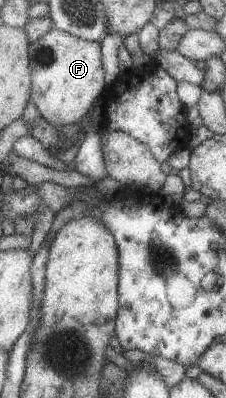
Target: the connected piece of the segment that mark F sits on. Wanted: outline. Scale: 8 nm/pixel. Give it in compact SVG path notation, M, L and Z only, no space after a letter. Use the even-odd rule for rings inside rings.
M51 29L29 45L31 66L31 99L41 116L54 127L81 123L97 98L108 92L102 63L101 43Z

